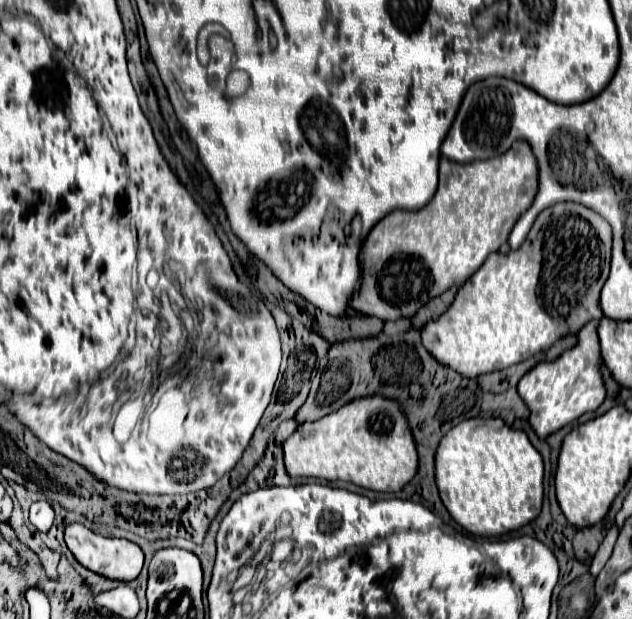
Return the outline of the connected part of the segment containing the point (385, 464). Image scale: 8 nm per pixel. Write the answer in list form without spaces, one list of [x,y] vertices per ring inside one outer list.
[[[373,396],[345,404],[341,410],[317,420],[303,422],[283,444],[285,466],[291,478],[315,476],[345,480],[377,492],[399,492],[419,468],[415,438],[397,402]]]

